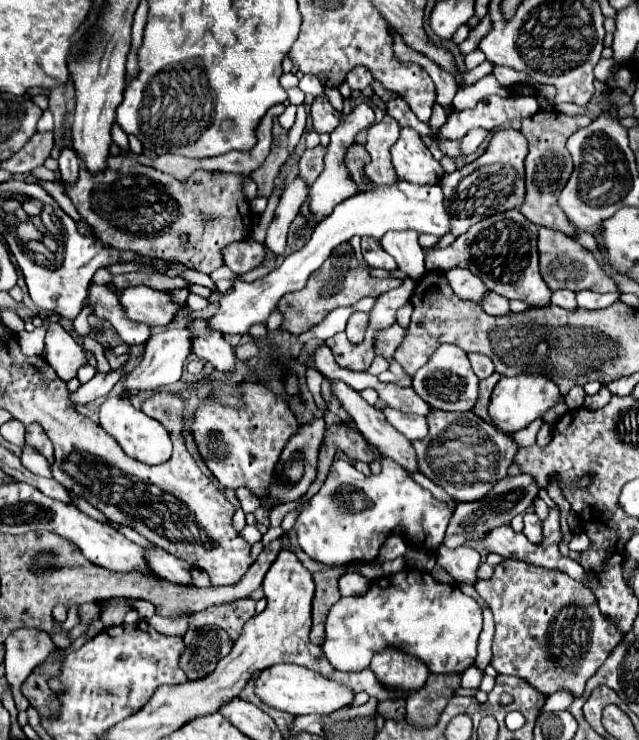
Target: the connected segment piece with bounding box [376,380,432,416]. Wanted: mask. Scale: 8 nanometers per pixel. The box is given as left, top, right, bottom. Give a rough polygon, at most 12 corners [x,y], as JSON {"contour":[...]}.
{"contour":[[378,380],[382,402],[400,412],[428,416],[432,410],[412,388]]}

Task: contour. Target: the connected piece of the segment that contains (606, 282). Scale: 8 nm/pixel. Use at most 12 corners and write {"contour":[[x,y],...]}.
{"contour":[[540,228],[540,274],[552,292],[618,292],[594,254]]}

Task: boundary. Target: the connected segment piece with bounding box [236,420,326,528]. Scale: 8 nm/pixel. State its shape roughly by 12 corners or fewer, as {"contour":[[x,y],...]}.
{"contour":[[324,420],[300,426],[258,498],[238,488],[242,510],[268,528],[274,506],[304,496],[316,478]]}

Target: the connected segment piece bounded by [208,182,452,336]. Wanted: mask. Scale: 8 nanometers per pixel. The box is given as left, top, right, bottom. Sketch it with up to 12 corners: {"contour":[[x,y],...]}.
{"contour":[[436,186],[356,194],[256,282],[234,282],[208,320],[246,334],[352,236],[452,230]]}

